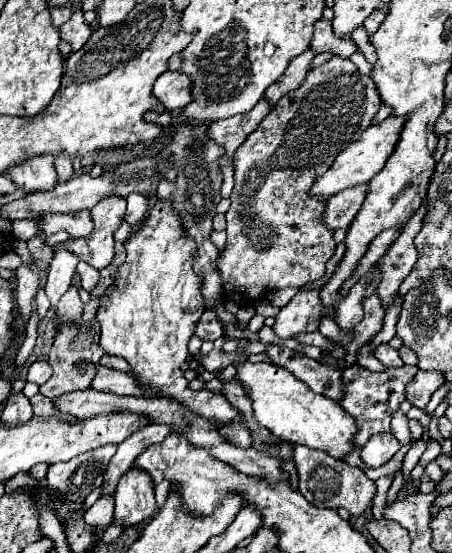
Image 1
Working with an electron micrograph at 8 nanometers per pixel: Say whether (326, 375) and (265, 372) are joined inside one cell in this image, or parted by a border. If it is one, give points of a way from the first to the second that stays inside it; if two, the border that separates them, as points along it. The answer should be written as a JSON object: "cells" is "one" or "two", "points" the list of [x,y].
{"cells":"two","points":[[273,363],[292,372],[296,378],[308,384],[316,394],[339,401]]}

